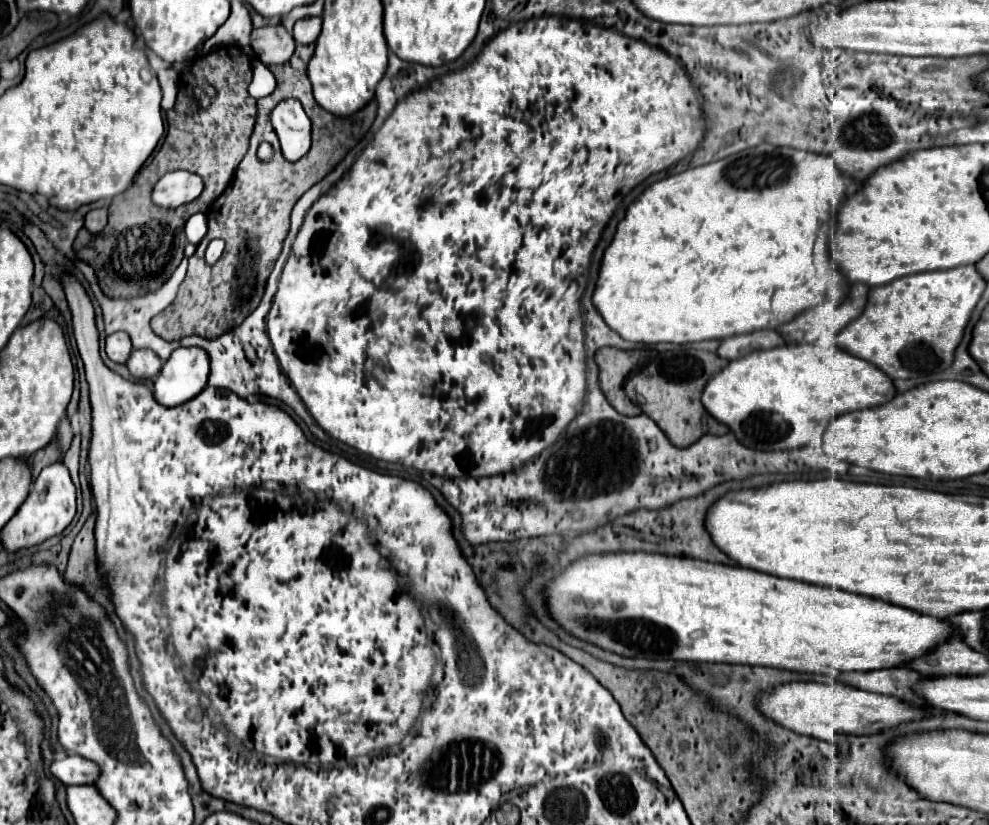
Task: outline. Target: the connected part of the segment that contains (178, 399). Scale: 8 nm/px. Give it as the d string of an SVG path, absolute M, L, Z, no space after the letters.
M179 348L163 364L153 382L153 396L161 406L173 408L195 398L207 384L209 358L201 348Z

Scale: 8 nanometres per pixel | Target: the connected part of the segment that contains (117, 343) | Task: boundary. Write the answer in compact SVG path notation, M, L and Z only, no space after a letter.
M117 332L117 334L111 334L107 336L107 342L105 342L105 352L107 356L117 362L117 364L125 364L129 354L131 354L131 340L125 332Z

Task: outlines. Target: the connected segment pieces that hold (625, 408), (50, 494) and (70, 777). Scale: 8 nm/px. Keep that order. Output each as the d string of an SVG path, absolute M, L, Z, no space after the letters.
M601 348L595 354L595 362L599 366L599 386L609 400L609 404L625 416L637 416L641 414L641 408L635 406L625 390L623 382L631 368L637 364L637 352L625 352L617 348Z
M51 464L41 470L27 500L21 504L17 514L5 524L1 540L5 550L15 552L19 548L29 548L41 544L43 540L61 534L75 516L75 484L69 478L69 470L63 464Z
M69 754L63 760L55 760L49 766L51 774L61 780L65 786L69 784L93 784L97 778L97 766L77 754Z

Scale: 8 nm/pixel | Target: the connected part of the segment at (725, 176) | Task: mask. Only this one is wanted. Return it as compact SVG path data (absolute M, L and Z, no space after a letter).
M759 144L755 148L743 150L739 154L731 154L717 162L689 168L681 174L663 178L647 186L643 194L627 208L625 218L617 226L613 242L603 252L591 302L613 332L617 332L623 340L643 342L643 344L659 344L659 342L689 344L701 340L723 340L735 334L747 334L761 328L777 328L779 324L793 320L799 312L823 302L827 298L829 288L837 286L843 290L843 294L847 290L845 278L831 268L831 260L829 260L827 242L829 242L829 222L831 222L831 202L829 202L831 190L835 190L835 198L843 196L843 176L837 172L837 166L833 164L831 156L793 150L793 148L777 148L771 144Z

